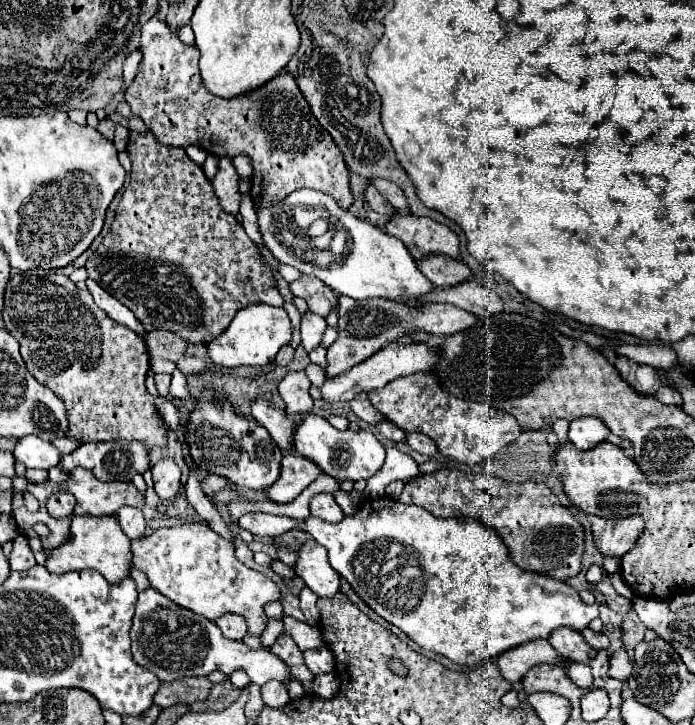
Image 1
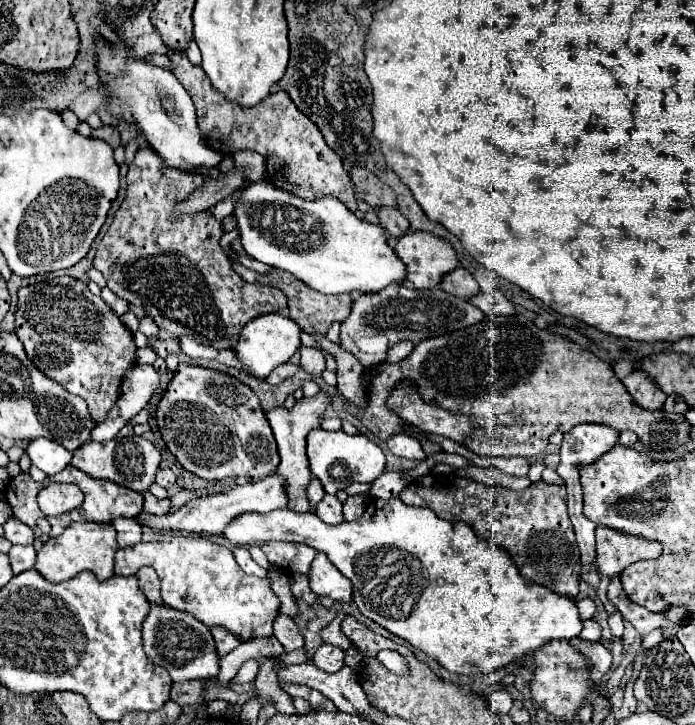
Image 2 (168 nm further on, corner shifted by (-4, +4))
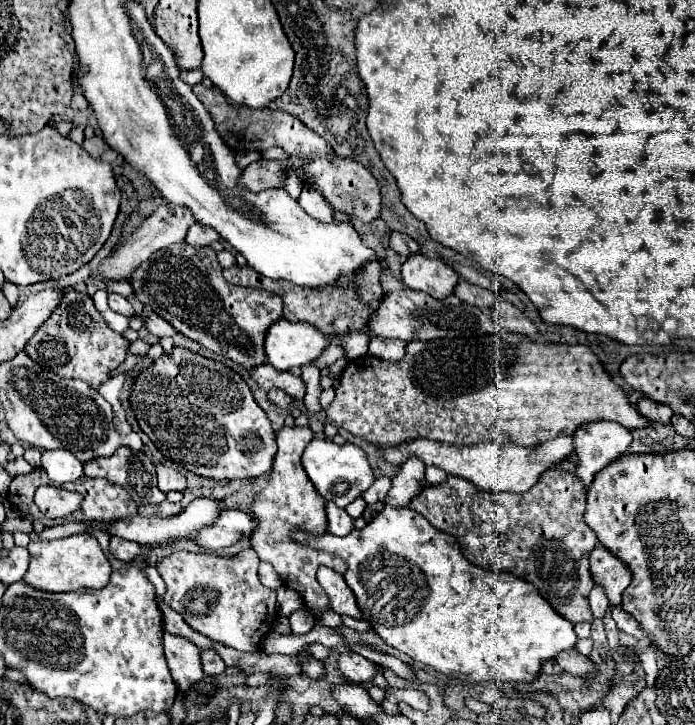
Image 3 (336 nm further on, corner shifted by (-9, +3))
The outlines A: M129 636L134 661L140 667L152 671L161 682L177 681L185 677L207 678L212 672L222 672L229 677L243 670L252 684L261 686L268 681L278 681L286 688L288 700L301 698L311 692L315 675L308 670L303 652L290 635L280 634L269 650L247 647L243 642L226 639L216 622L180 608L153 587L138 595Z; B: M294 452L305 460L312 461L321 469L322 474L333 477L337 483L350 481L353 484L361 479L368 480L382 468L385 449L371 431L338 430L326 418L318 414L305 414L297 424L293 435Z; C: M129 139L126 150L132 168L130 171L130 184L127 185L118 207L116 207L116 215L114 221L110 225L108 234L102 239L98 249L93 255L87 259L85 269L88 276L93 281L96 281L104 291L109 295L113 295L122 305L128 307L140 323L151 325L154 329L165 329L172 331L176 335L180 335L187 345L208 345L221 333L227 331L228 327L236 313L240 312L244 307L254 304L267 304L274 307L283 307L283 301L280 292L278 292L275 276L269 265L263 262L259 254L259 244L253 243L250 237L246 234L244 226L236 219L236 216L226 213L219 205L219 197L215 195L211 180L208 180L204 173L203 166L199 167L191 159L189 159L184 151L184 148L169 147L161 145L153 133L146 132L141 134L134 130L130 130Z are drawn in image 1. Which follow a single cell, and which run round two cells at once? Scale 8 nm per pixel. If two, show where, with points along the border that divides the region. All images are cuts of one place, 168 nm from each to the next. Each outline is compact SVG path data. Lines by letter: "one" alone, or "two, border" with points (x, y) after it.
A: two, border (268, 650), (271, 650), (285, 662), (285, 665), (301, 683), (306, 692)
B: one
C: one

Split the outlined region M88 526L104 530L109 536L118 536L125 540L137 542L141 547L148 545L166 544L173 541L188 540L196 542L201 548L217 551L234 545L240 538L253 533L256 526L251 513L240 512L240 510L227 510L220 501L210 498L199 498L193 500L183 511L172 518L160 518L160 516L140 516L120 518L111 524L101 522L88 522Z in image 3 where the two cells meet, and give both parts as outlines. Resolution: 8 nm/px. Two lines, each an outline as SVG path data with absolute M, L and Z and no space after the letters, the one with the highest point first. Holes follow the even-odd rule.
M199 498L193 500L183 511L172 518L160 518L160 516L140 516L135 514L133 517L120 518L111 524L102 524L101 522L88 522L88 526L104 530L109 536L118 536L125 540L137 542L141 547L148 545L166 544L173 541L188 540L194 537L194 534L199 531L202 526L213 524L217 516L226 507L220 501L210 498Z
M224 509L213 524L202 526L190 540L201 548L217 551L234 545L242 537L249 538L255 526L251 513Z

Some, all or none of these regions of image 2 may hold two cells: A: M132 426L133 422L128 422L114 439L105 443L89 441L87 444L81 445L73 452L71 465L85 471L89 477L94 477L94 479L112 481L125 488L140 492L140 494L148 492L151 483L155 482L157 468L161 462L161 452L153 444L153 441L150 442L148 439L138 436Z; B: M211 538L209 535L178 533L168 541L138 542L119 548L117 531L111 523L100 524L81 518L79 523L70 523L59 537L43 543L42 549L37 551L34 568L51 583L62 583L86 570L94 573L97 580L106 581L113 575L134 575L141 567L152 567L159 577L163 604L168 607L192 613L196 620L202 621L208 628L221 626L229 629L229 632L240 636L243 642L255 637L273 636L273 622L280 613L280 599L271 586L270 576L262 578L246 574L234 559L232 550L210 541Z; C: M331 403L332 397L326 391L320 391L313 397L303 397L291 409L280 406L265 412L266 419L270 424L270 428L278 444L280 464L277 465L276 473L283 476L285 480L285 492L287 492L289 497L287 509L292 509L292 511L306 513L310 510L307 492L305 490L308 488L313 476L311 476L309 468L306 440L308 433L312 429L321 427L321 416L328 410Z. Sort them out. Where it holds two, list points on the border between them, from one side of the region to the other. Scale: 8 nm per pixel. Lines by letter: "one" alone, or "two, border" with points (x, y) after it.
A: one
B: two, border (119, 548), (113, 556), (113, 572), (115, 574)
C: one

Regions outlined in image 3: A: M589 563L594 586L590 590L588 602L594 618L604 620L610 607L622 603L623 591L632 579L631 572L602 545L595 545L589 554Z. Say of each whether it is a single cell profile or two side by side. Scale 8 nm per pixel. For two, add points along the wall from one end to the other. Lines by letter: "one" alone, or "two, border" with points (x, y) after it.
A: two, border (594, 585), (597, 584), (604, 591), (610, 606)

